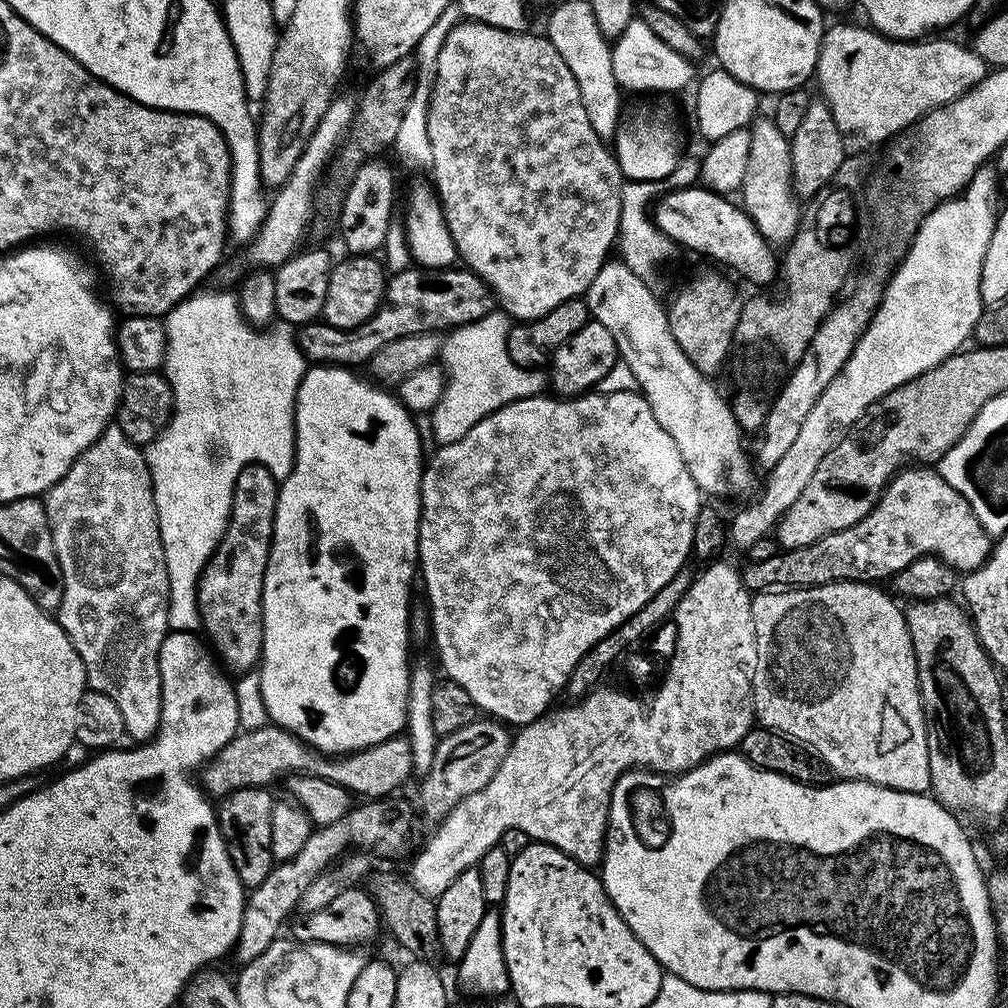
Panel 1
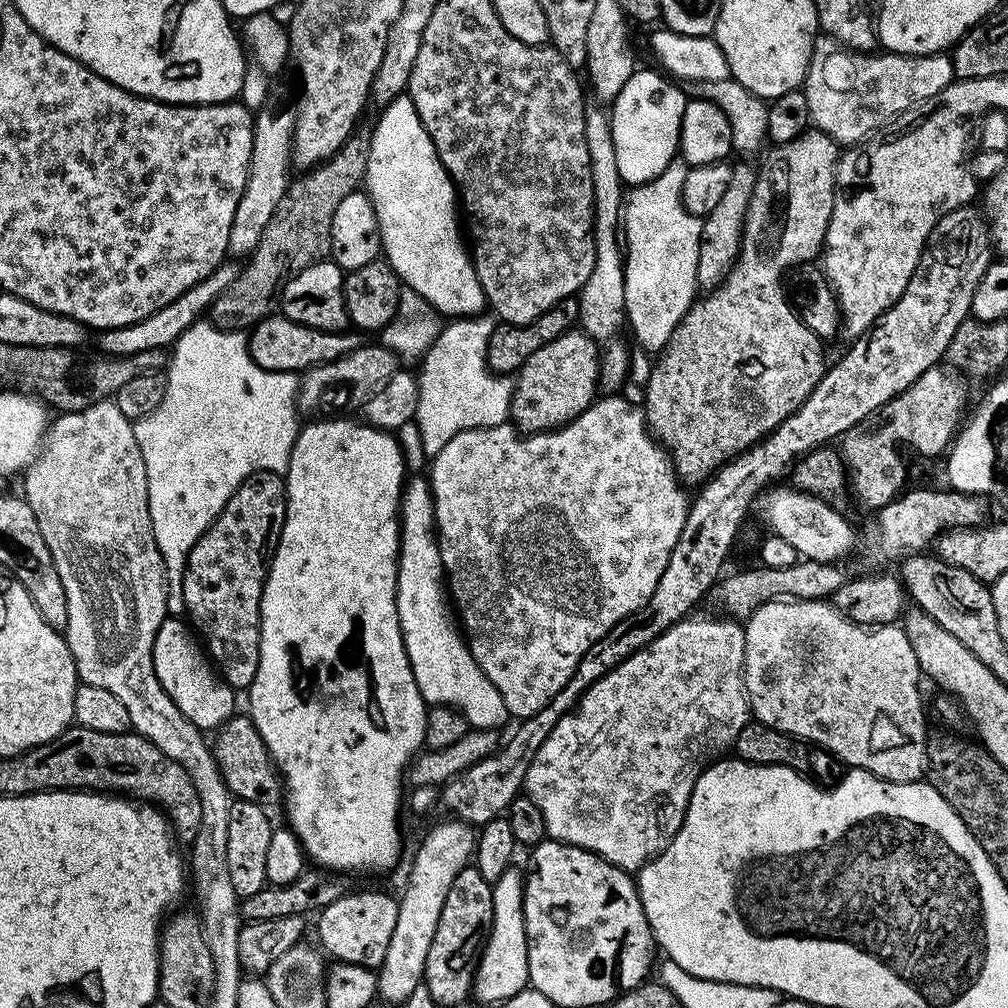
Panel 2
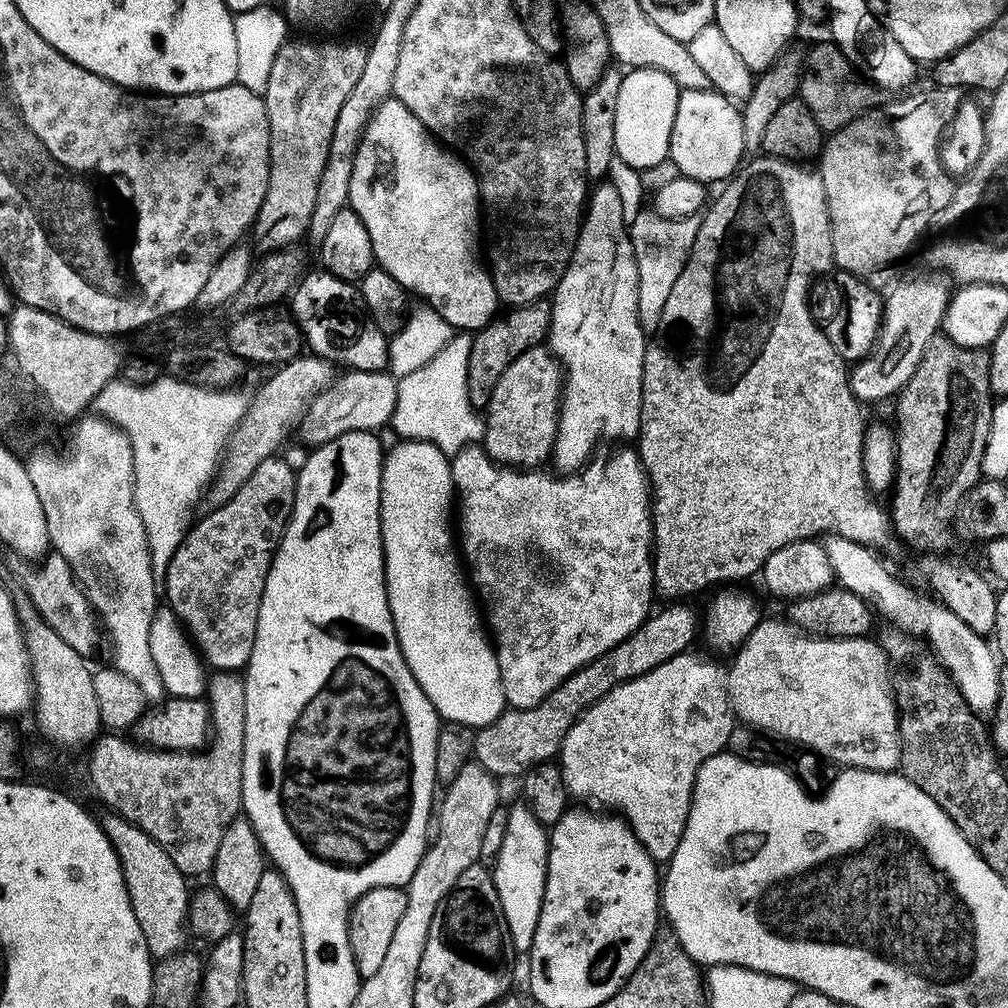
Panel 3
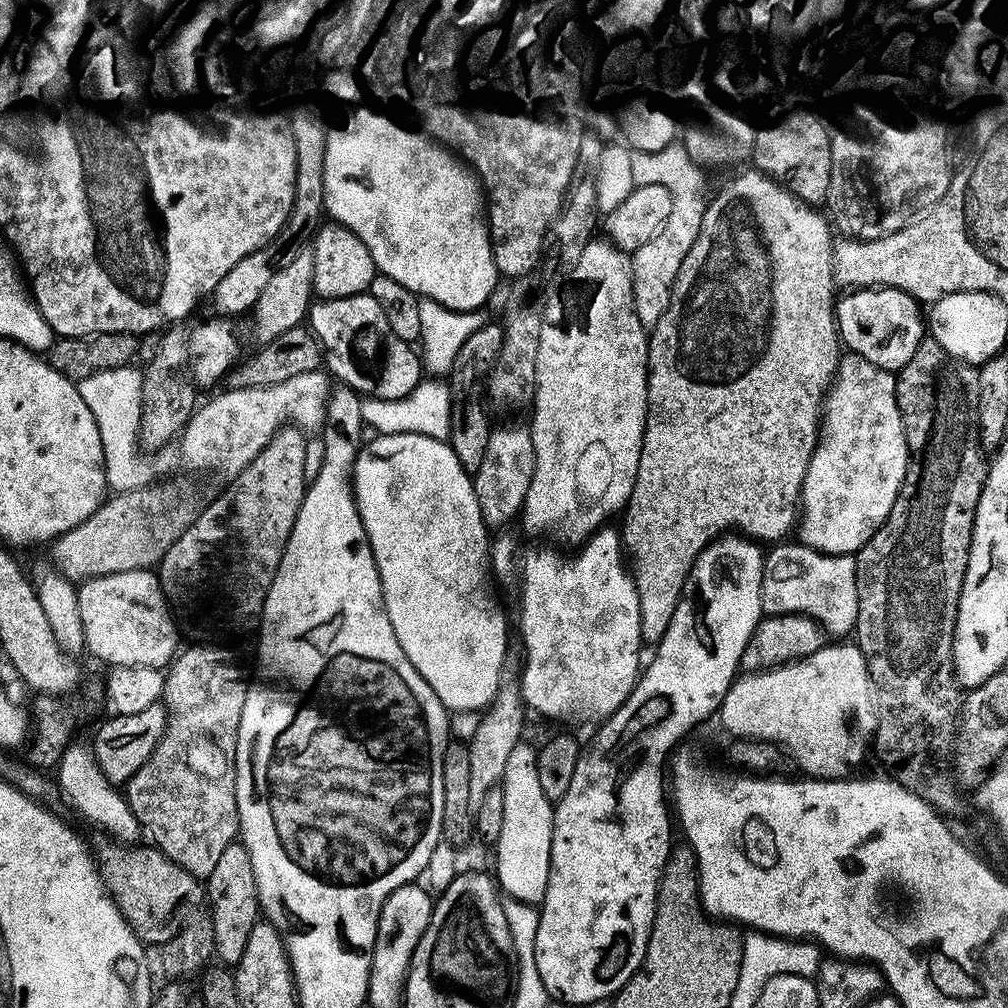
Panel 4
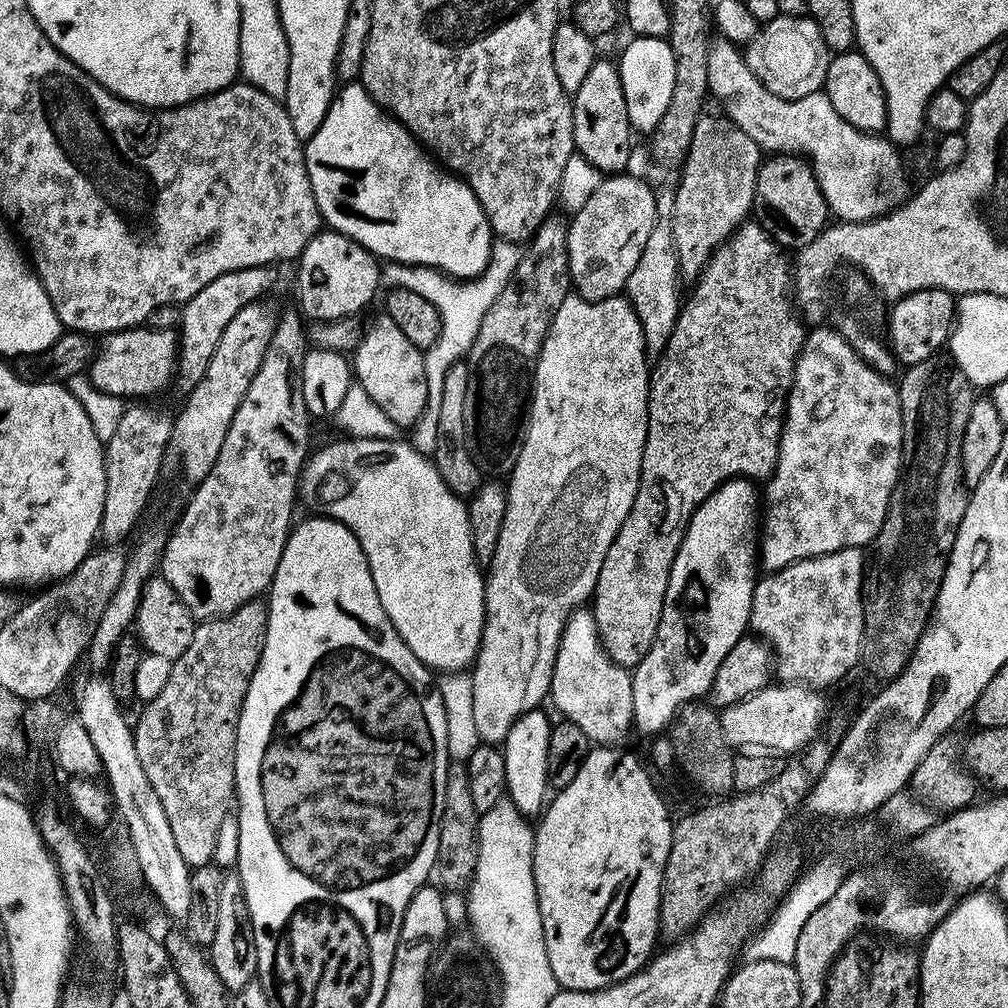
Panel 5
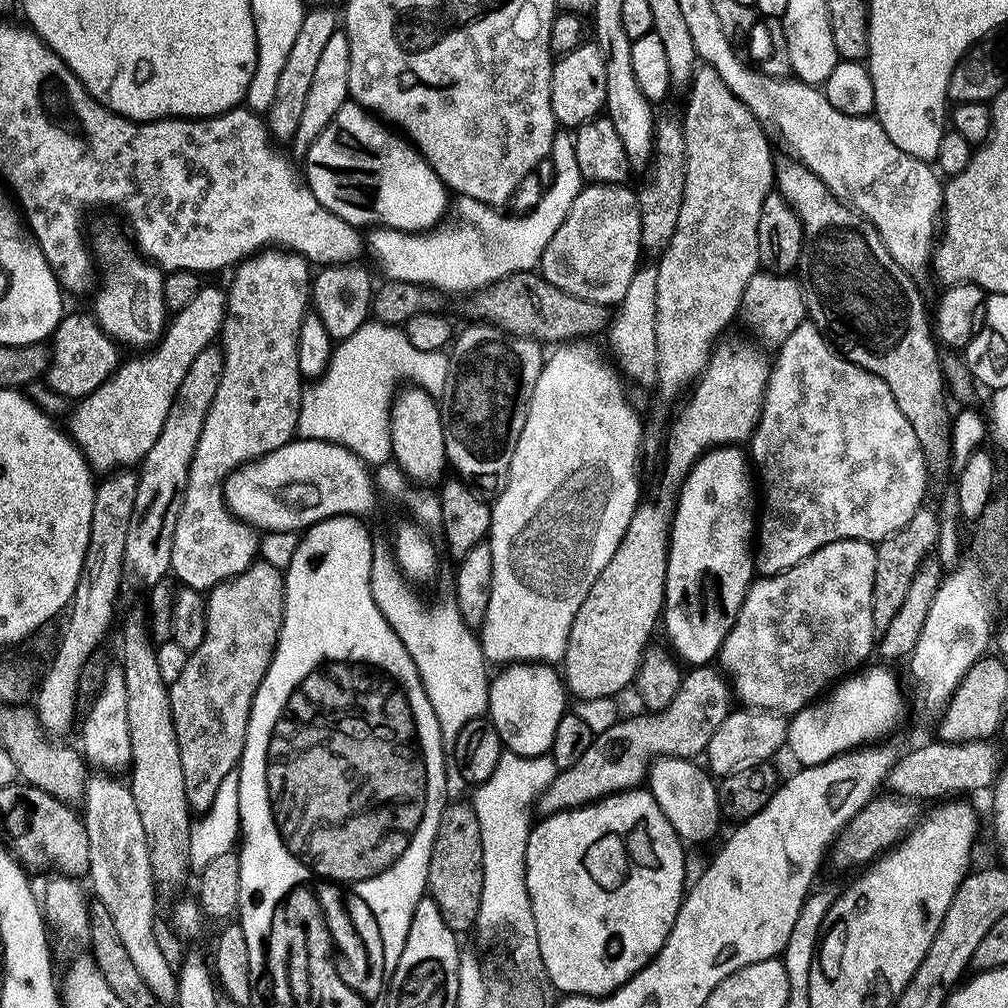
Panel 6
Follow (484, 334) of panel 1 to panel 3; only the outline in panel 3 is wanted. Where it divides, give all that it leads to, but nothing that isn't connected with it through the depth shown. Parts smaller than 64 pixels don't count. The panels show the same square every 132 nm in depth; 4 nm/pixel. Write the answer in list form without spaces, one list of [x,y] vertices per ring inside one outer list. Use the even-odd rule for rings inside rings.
[[[456,334],[446,342],[442,350],[430,359],[430,362],[415,370],[412,374],[399,377],[396,382],[396,405],[390,425],[401,439],[420,440],[438,446],[445,456],[457,456],[463,448],[475,445],[484,438],[484,417],[471,404],[467,393],[467,363],[470,359],[472,336]]]

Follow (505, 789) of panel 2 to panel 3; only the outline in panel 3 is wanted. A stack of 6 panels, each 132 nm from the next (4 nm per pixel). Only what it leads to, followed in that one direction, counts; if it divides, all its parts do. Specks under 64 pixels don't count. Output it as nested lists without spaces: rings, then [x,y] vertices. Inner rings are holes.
[[[912,276],[886,296],[876,344],[863,360],[855,361],[850,372],[852,393],[857,400],[865,405],[875,400],[891,401],[903,390],[914,370],[918,370],[922,354],[926,354],[933,340],[937,339],[944,316],[948,313],[949,301],[950,288],[936,276]]]

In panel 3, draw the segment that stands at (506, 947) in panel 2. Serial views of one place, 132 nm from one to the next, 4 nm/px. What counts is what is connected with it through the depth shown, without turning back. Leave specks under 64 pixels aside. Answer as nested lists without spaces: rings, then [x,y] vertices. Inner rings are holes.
[[[517,802],[508,808],[506,838],[502,838],[502,850],[498,850],[498,858],[496,863],[491,865],[490,871],[496,883],[498,898],[502,902],[502,914],[506,914],[512,944],[520,954],[531,952],[534,930],[538,930],[548,873],[548,838],[545,825],[540,824],[538,818],[534,818],[527,804]]]

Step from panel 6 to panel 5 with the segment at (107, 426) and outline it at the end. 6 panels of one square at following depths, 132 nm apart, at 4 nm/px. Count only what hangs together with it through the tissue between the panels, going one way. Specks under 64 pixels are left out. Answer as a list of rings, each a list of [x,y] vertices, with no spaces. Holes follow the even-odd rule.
[[[272,266],[262,268],[243,268],[222,274],[214,278],[194,298],[183,305],[178,323],[178,376],[184,390],[193,386],[206,374],[206,366],[210,366],[210,358],[214,354],[214,346],[218,346],[218,338],[222,338],[222,330],[230,323],[230,318],[242,310],[242,306],[259,301],[263,292],[272,288],[276,280],[277,269]]]

